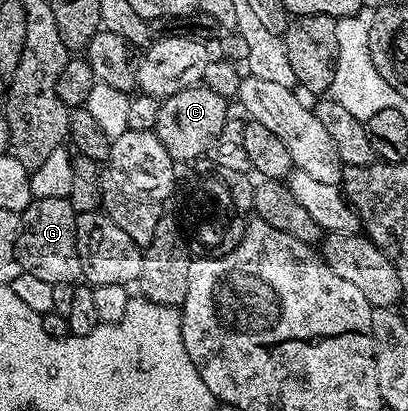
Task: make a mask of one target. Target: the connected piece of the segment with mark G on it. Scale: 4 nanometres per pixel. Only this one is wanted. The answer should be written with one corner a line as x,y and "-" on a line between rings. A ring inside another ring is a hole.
68,198
32,200
19,214
17,229
17,265
22,272
35,274
48,284
76,285
82,279
81,259
77,253
77,218
79,213

